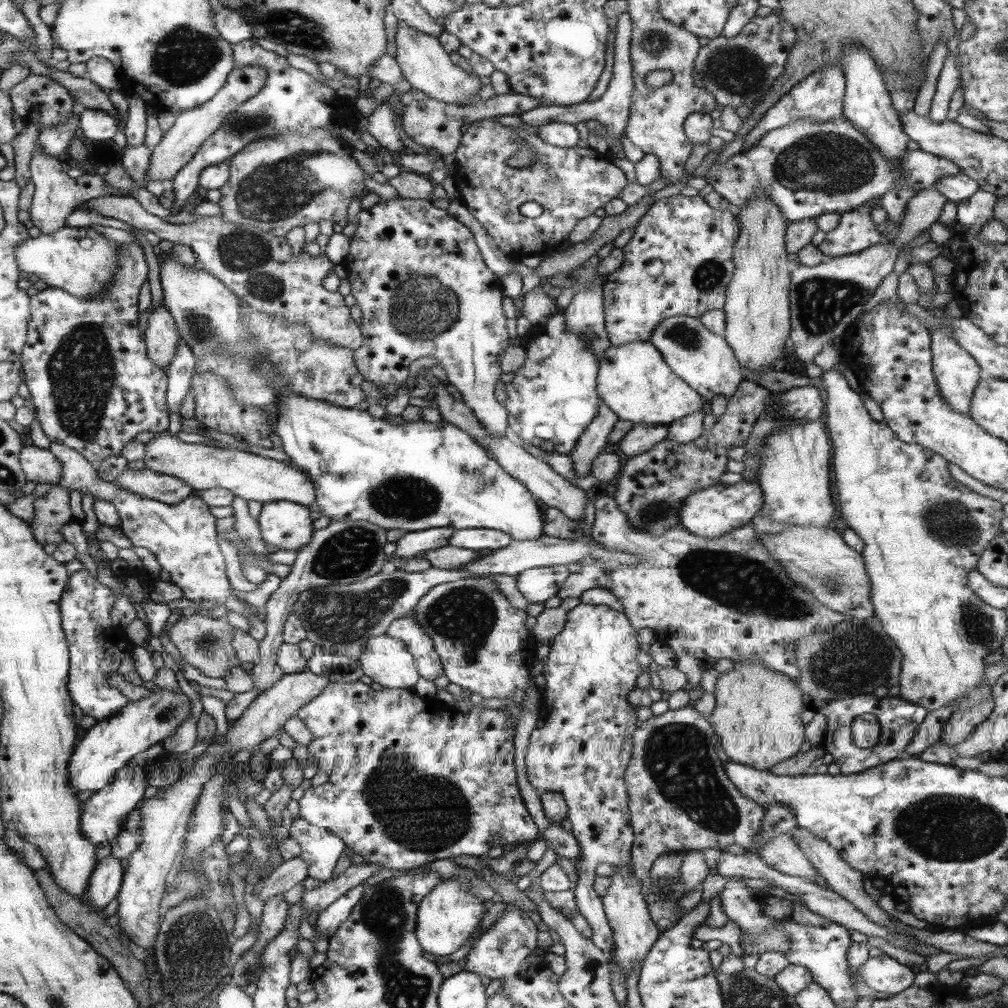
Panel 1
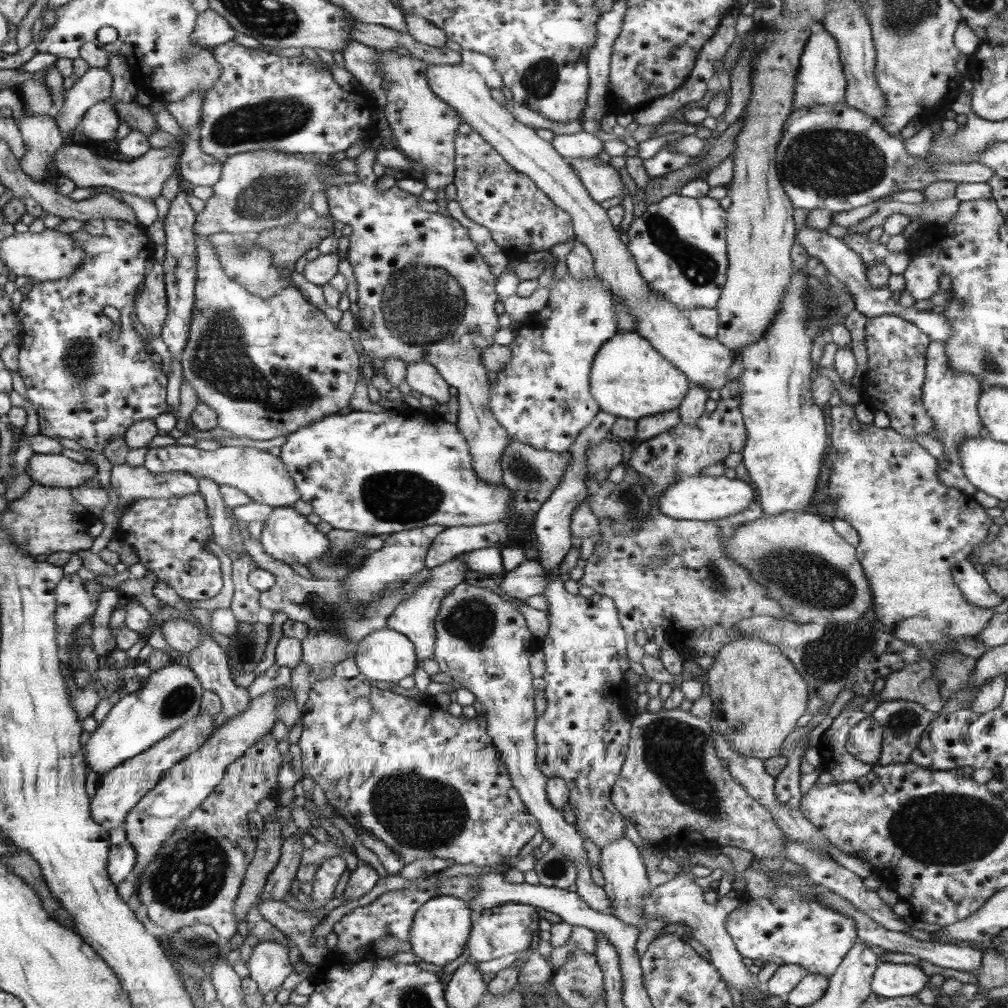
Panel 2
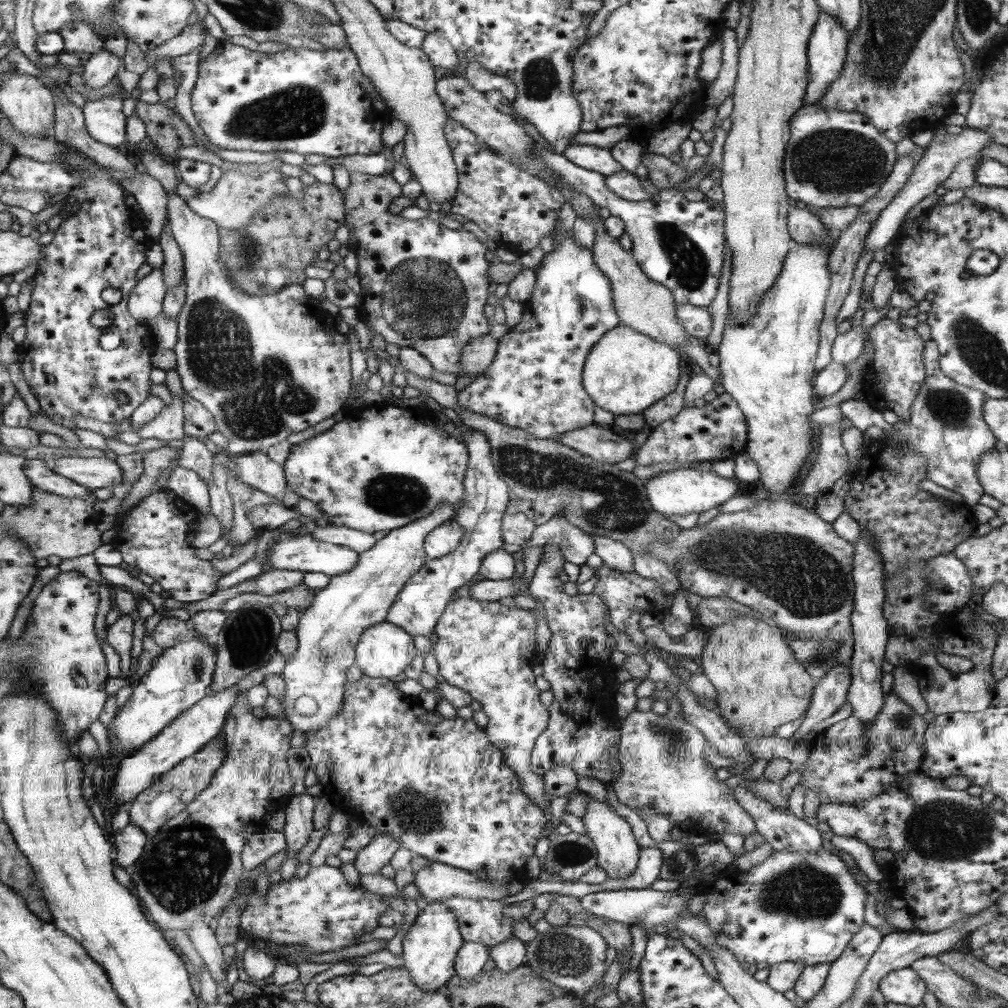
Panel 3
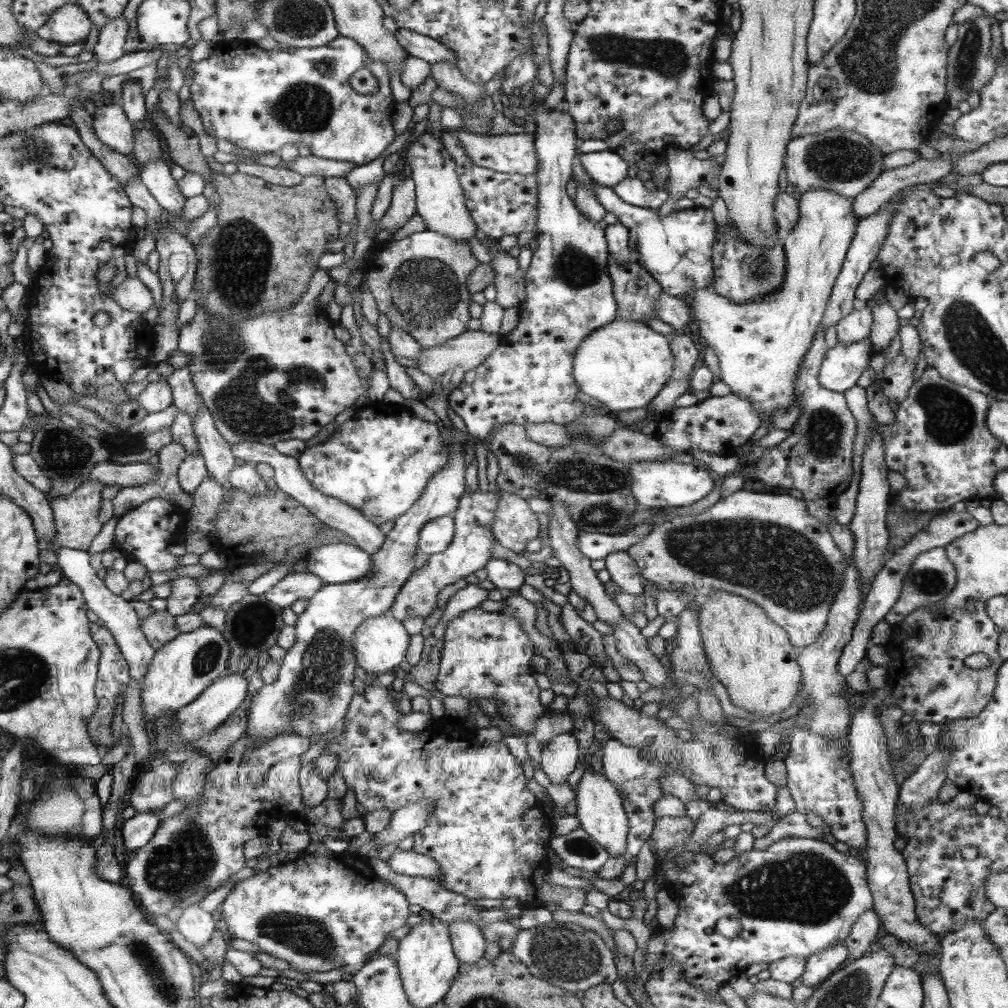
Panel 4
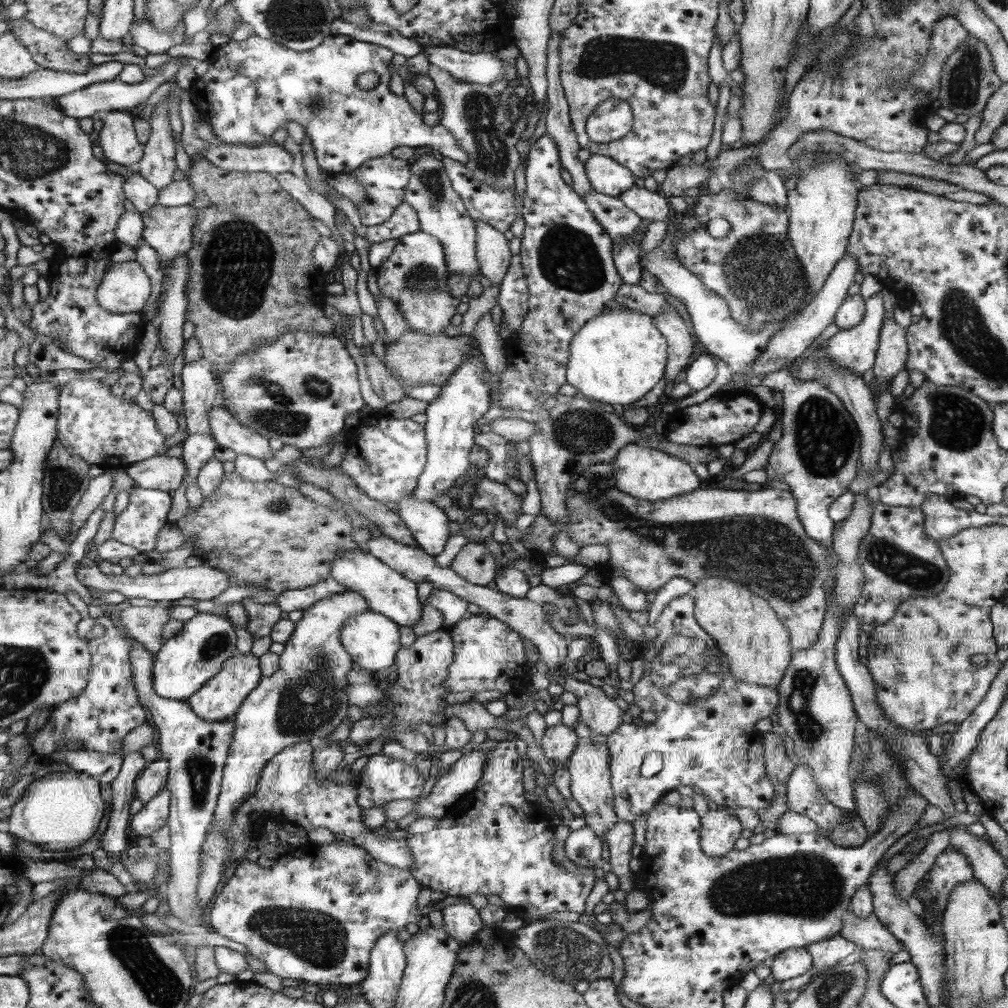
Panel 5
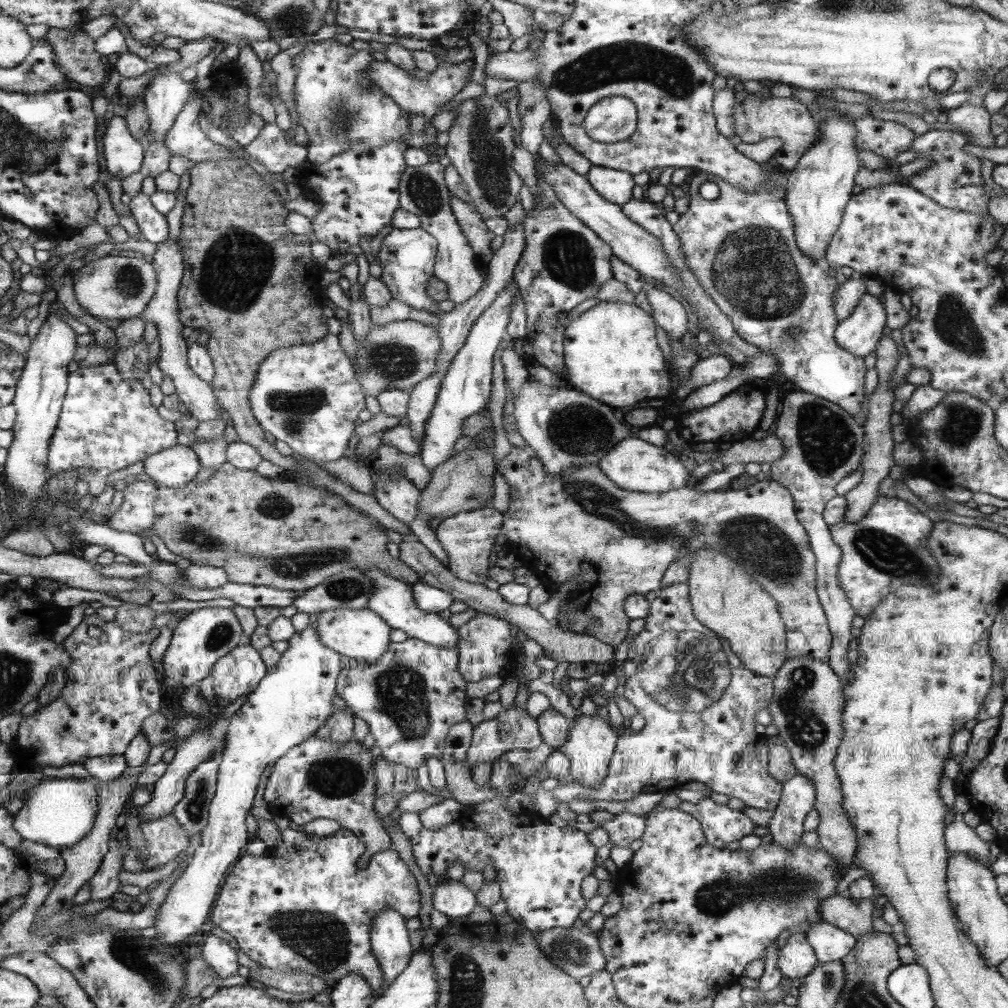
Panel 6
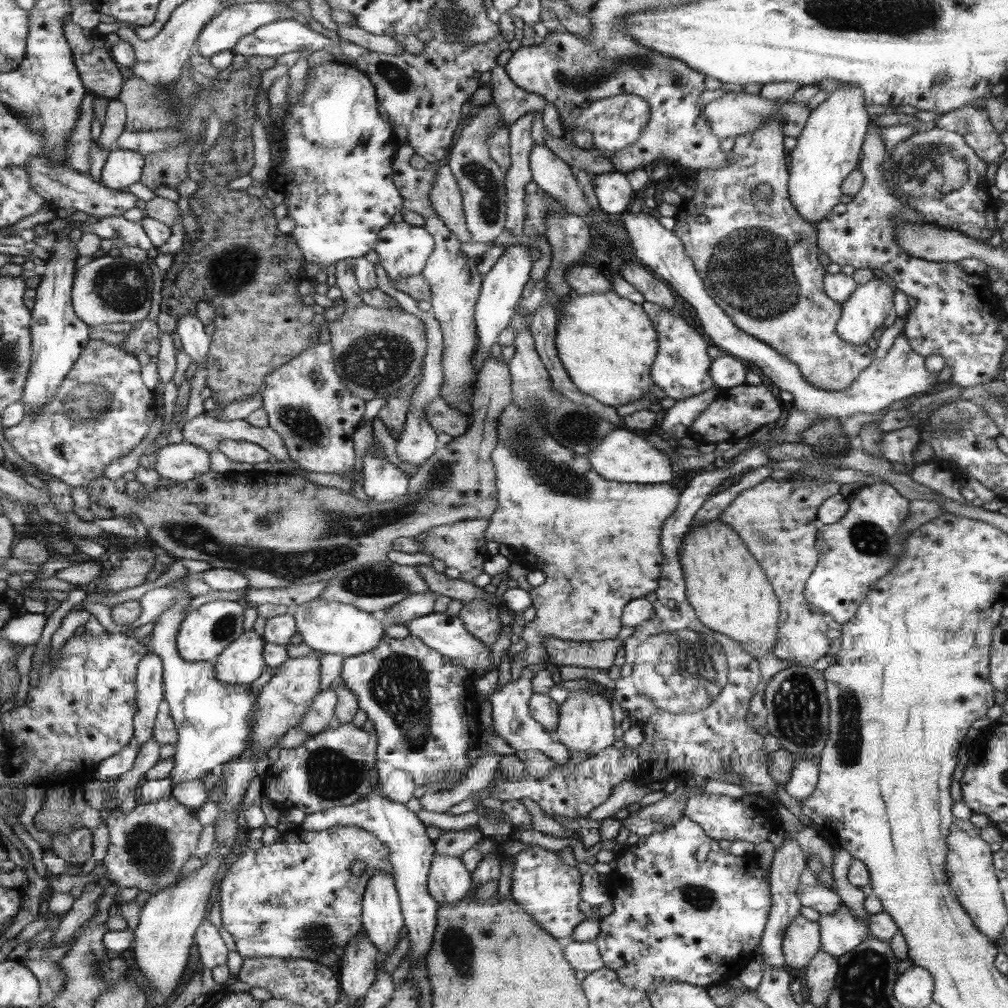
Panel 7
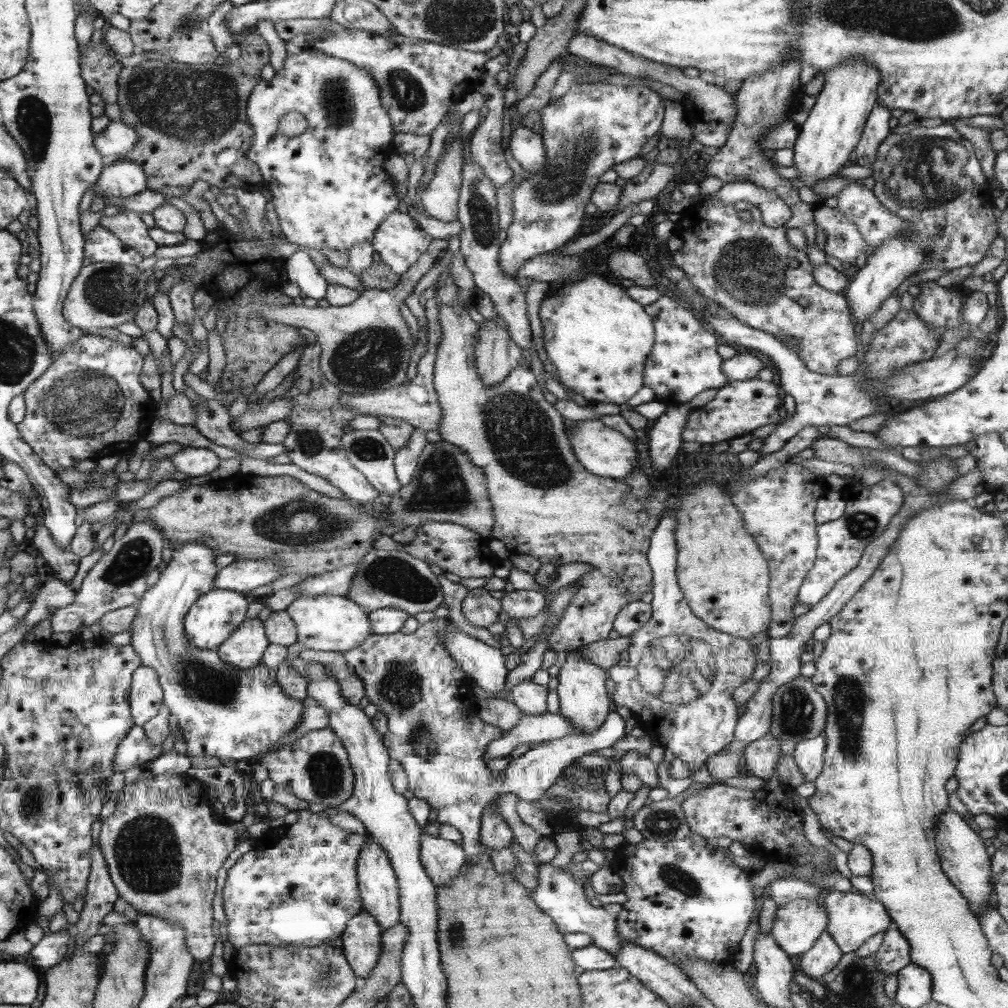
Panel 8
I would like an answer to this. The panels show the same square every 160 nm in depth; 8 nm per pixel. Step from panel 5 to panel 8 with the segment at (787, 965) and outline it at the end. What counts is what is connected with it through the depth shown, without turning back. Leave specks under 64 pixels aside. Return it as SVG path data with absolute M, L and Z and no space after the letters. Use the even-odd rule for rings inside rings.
M800 898L778 907L771 931L776 945L796 958L808 952L828 926L828 915L816 898Z

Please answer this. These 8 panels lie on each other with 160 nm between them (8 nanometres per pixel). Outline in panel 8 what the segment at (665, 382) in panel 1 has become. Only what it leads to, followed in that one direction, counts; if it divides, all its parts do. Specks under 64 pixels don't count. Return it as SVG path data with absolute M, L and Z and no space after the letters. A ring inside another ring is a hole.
M588 276L574 284L564 284L555 294L544 298L539 316L544 331L544 350L558 370L560 381L582 394L588 402L624 404L645 385L644 367L655 343L653 320L645 311L645 306L632 300L618 282L612 284L600 276Z

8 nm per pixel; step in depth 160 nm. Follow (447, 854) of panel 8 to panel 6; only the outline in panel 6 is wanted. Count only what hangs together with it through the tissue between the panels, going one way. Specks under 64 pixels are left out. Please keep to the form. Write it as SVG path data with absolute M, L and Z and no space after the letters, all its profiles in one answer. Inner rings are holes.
M448 878L439 881L433 887L432 904L435 910L448 919L462 919L469 916L477 903L476 894L472 893L461 880Z

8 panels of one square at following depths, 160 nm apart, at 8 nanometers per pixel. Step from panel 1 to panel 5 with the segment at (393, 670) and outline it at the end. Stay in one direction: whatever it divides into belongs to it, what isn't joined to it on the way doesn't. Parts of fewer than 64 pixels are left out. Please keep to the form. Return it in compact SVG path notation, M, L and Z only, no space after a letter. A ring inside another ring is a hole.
M367 610L351 616L343 626L342 644L362 669L374 672L384 670L394 664L396 650L401 650L401 626L382 613Z

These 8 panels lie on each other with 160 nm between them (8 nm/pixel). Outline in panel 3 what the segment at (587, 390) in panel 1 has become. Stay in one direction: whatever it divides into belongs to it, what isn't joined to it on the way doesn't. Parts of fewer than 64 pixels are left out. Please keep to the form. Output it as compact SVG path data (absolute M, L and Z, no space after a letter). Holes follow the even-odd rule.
M558 222L552 236L554 251L546 253L548 255L543 258L542 265L534 269L535 287L532 296L524 303L522 320L498 340L500 346L497 347L493 364L478 374L462 391L457 392L459 407L468 409L468 412L552 441L562 433L596 423L595 403L585 391L585 363L602 336L621 324L613 300L612 281L597 267L591 248L581 248L577 240L573 239L571 231L558 235L560 224Z

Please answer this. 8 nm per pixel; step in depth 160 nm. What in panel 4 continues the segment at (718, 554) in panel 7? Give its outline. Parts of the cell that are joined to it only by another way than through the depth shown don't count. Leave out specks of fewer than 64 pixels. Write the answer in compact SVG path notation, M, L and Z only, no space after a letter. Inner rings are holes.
M723 590L715 592L712 596L704 598L704 601L701 603L701 607L702 610L699 612L698 618L703 651L706 653L706 658L709 660L709 665L715 676L715 680L718 680L718 682L721 682L725 686L732 704L734 704L734 706L738 706L738 708L742 708L742 710L746 710L746 712L750 712L754 718L761 718L760 720L762 720L762 718L769 718L769 716L773 716L774 714L783 713L786 708L794 706L794 699L796 699L796 695L800 693L802 673L797 661L797 656L794 651L792 651L794 646L789 640L788 633L783 628L780 628L773 620L770 620L762 608L751 602L751 600L742 598L736 594L724 592Z

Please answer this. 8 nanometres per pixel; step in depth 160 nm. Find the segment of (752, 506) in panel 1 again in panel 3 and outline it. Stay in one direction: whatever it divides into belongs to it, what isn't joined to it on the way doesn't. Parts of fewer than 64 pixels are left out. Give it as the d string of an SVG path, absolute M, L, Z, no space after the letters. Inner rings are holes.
M681 469L664 471L645 481L646 498L656 512L665 516L682 516L690 512L706 512L731 500L738 492L738 484L734 480L721 478L712 471Z

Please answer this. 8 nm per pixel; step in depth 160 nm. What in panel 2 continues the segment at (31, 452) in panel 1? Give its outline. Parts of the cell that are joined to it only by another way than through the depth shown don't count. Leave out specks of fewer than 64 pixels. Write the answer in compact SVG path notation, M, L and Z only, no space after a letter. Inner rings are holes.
M34 453L25 471L33 483L71 490L73 487L95 484L97 469L92 462L81 465L62 454Z

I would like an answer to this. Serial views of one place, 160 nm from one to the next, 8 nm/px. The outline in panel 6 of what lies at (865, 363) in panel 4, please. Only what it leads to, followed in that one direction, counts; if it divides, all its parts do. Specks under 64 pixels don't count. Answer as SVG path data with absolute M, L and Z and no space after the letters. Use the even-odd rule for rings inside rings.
M864 293L852 314L836 325L835 341L856 356L868 356L878 346L886 326L884 307L880 296Z

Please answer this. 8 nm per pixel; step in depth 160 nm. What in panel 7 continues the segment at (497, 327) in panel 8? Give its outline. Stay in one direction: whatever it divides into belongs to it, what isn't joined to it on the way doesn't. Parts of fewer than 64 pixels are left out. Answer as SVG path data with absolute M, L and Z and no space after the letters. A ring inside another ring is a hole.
M489 356L475 380L471 394L471 420L464 435L454 437L449 444L439 447L431 459L418 466L418 472L408 480L408 494L384 504L362 501L352 493L338 488L318 486L292 474L268 471L218 473L205 472L188 483L176 483L170 488L156 487L143 499L134 499L118 492L115 482L104 474L84 490L90 498L90 507L98 518L114 518L136 514L156 546L164 549L175 560L204 561L213 568L241 572L252 588L286 588L296 584L310 584L330 580L348 568L388 563L388 553L395 538L418 536L435 526L466 519L490 518L497 507L496 469L490 455L496 447L496 424L502 411L512 401L512 377L509 366Z

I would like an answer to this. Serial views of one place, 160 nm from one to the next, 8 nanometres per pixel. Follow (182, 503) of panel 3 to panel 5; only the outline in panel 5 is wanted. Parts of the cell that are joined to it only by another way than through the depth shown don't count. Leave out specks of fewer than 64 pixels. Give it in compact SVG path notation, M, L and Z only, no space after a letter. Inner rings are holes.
M135 486L129 499L130 502L126 509L115 518L111 538L132 546L138 550L138 553L146 555L146 553L155 550L156 538L158 538L160 529L166 524L170 524L168 512L170 512L172 493L161 492L160 490L152 491Z

